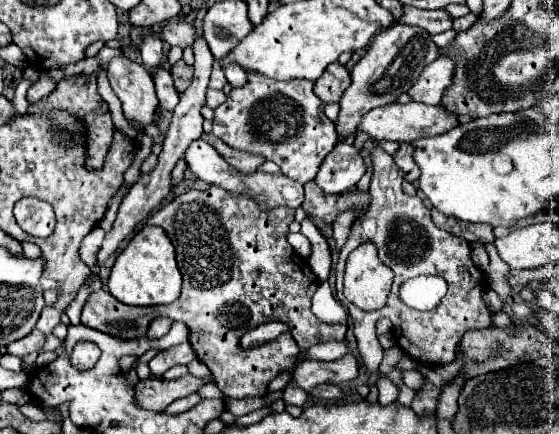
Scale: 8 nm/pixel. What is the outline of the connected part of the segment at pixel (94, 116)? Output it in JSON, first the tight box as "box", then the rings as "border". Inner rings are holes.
{"box":[27,75,113,169],"border":[[[81,75],[81,77],[65,77],[57,83],[55,91],[49,93],[47,97],[39,99],[37,103],[31,103],[27,109],[27,115],[39,115],[39,113],[51,113],[51,109],[63,109],[79,117],[85,125],[85,135],[87,135],[87,157],[85,157],[85,167],[87,169],[101,169],[105,155],[109,151],[109,145],[113,141],[113,123],[111,123],[111,113],[107,103],[101,99],[97,93],[97,77],[95,75]]]}

